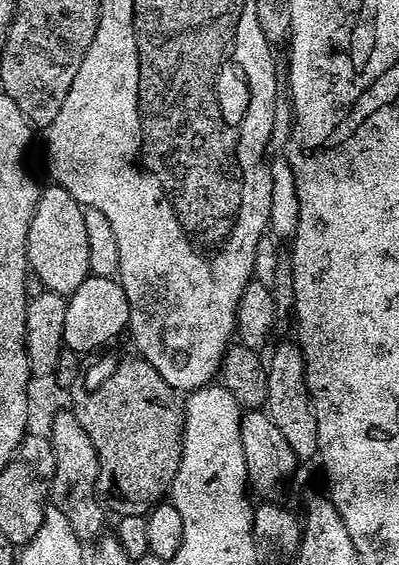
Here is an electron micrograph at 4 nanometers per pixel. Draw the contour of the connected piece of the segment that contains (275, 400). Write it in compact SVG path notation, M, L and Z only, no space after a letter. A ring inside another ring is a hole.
M295 341L284 342L272 354L272 362L267 363L268 368L268 401L266 409L269 416L278 424L278 432L286 436L286 440L296 453L297 459L317 457L320 437L318 424L312 411L312 397L306 388L304 375L304 357L299 345Z

